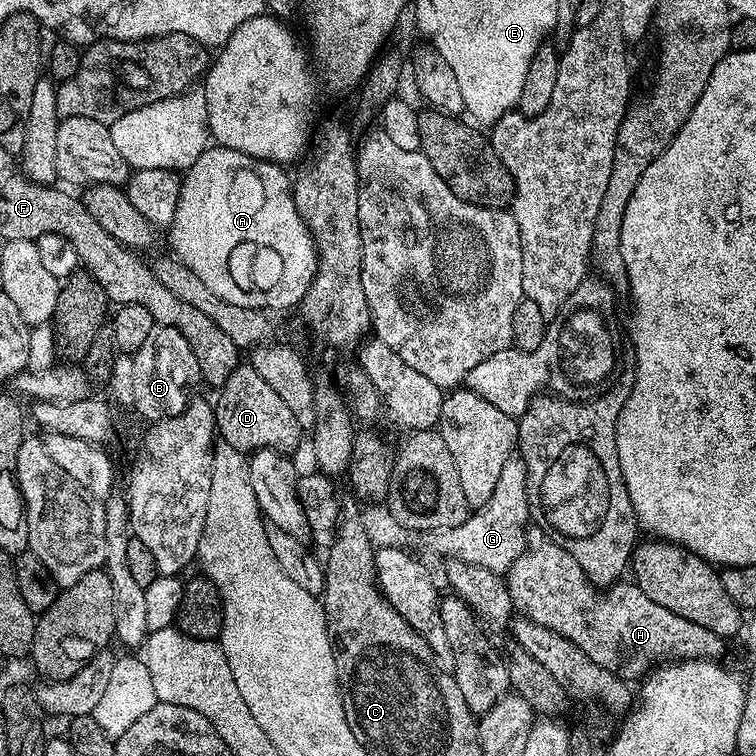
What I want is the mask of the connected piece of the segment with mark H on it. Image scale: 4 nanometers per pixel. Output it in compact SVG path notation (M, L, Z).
M551 542L536 544L527 550L509 566L506 573L507 586L512 599L512 607L519 615L529 616L534 622L570 638L578 646L578 650L586 653L586 658L598 662L606 670L610 670L621 680L639 681L648 675L653 665L678 660L711 660L720 658L724 652L725 637L714 634L714 630L706 630L706 626L698 626L695 622L686 622L686 618L678 618L666 606L658 606L658 602L650 602L646 594L634 582L617 582L609 584L603 591L597 590L588 575L562 550Z

